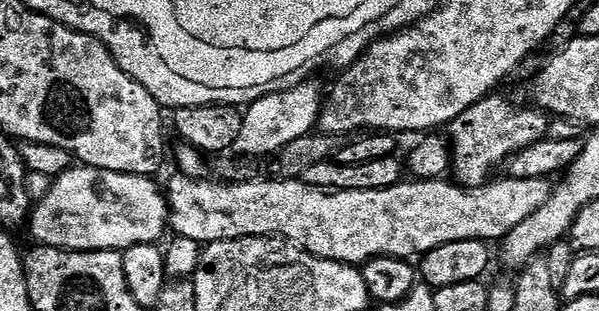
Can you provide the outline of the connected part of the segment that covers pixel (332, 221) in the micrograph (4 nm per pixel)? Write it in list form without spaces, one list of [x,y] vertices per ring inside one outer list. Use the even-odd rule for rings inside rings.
[[[176,176],[167,186],[169,225],[174,235],[202,244],[226,242],[240,238],[284,238],[317,258],[332,262],[364,264],[373,258],[416,259],[443,244],[459,240],[500,240],[507,237],[511,228],[523,224],[527,216],[539,212],[553,195],[554,183],[549,178],[519,180],[508,176],[490,180],[484,186],[466,188],[449,180],[419,182],[402,180],[398,186],[382,190],[321,190],[309,186],[304,180],[296,182],[235,182],[216,186],[210,180]]]

